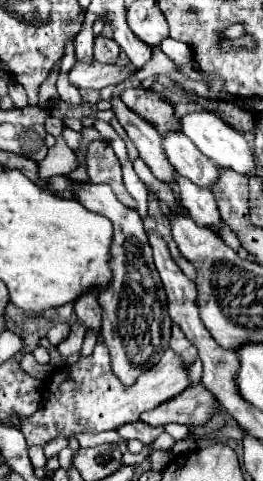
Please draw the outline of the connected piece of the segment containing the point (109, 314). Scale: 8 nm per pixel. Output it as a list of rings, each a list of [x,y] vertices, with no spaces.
[[[86,183],[82,189],[72,191],[76,201],[80,201],[86,209],[108,217],[114,225],[114,239],[112,239],[112,281],[108,289],[100,295],[100,309],[102,309],[102,341],[110,351],[112,371],[124,385],[134,385],[140,373],[154,367],[162,353],[168,349],[170,341],[170,315],[166,313],[166,293],[162,289],[162,281],[152,261],[152,249],[142,227],[142,219],[136,209],[122,205],[110,185],[94,185]]]

